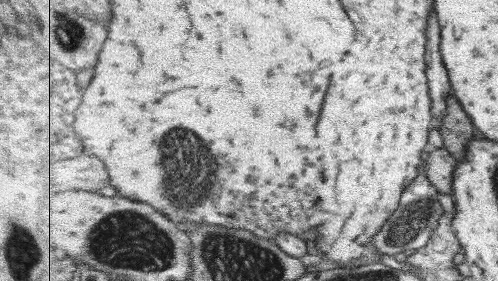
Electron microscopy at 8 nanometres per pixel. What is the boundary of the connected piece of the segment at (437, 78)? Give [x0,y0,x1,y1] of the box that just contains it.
[427,19,451,129]

